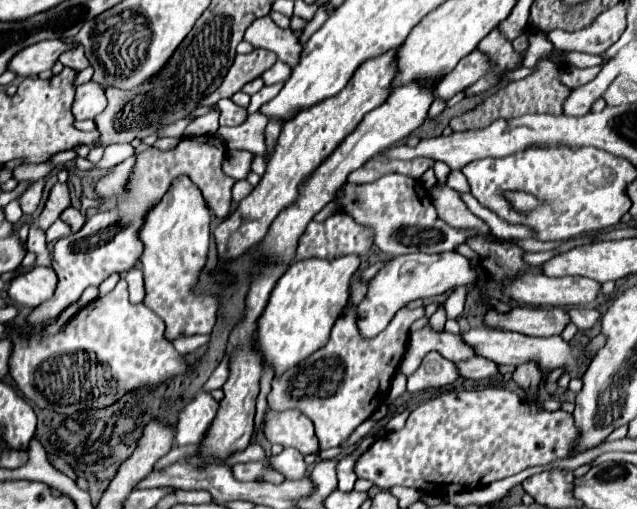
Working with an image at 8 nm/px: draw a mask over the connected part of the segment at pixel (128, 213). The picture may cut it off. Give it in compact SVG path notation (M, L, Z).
M199 136L199 138L183 138L173 150L161 152L157 148L147 148L137 154L135 166L125 184L125 192L119 196L117 206L113 210L95 214L87 220L87 224L77 232L69 234L55 242L53 250L53 270L57 274L57 290L51 300L43 302L33 310L29 322L45 322L49 318L59 316L71 302L79 300L87 286L99 286L113 272L129 272L143 254L143 242L139 240L139 228L147 212L163 198L171 182L179 176L189 176L193 184L199 186L205 204L215 212L217 218L227 218L231 210L231 188L235 184L221 170L221 162L225 158L225 142L219 136Z

